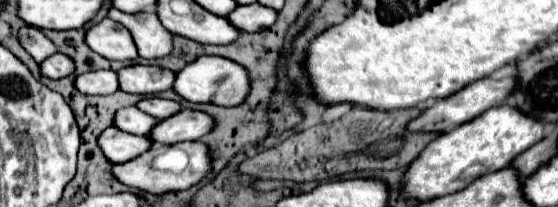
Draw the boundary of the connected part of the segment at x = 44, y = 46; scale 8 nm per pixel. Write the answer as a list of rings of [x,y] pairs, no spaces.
[[[22,26],[22,30],[18,32],[18,40],[22,44],[22,48],[28,50],[28,54],[40,64],[44,58],[52,56],[56,52],[56,46],[38,30],[32,26]]]

